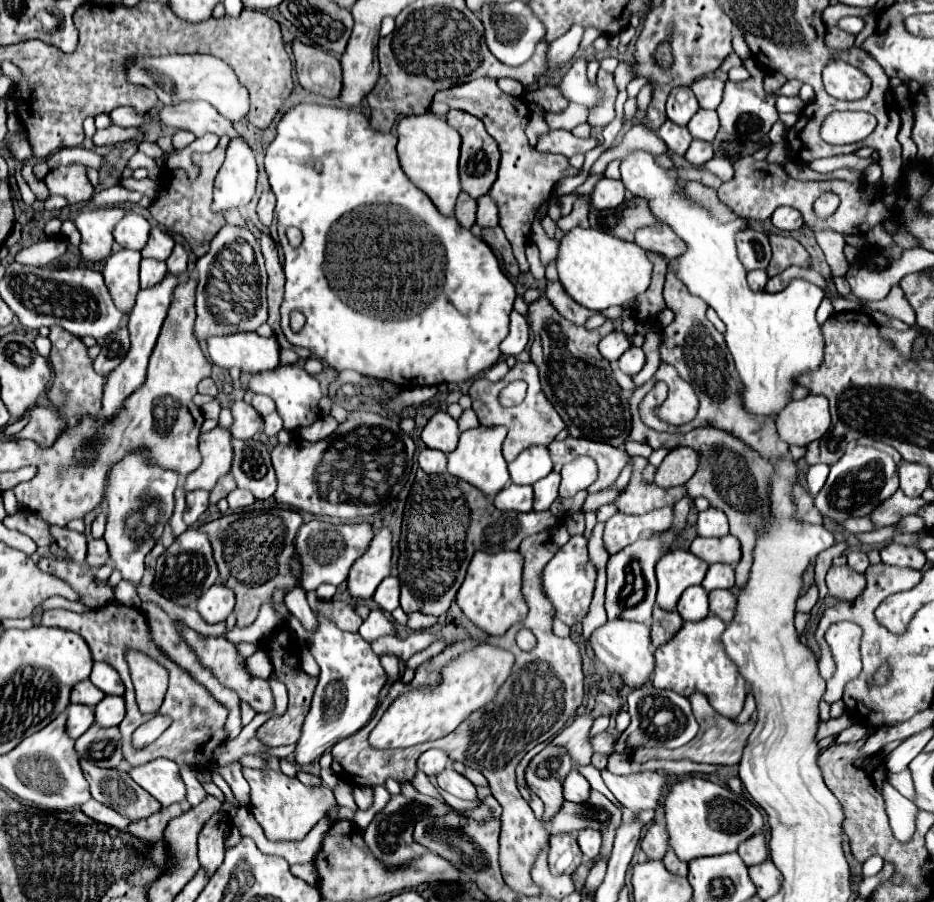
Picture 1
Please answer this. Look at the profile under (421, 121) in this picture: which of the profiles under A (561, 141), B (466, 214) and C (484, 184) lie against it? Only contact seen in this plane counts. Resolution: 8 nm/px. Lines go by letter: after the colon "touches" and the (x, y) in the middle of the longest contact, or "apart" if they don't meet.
A: apart
B: touches (455, 203)
C: touches (459, 151)

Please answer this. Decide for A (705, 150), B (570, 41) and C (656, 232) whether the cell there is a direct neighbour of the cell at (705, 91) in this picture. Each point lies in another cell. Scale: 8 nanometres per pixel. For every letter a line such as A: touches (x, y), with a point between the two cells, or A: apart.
A: apart
B: apart
C: apart

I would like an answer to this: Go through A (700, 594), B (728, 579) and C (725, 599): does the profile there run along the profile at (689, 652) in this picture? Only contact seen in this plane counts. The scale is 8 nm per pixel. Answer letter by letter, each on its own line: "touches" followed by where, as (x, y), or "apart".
A: touches (697, 620)
B: apart
C: touches (718, 617)

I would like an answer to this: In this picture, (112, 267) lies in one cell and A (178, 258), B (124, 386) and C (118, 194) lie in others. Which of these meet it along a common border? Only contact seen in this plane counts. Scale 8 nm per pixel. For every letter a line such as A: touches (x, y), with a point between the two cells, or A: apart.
A: apart
B: touches (135, 301)
C: apart

